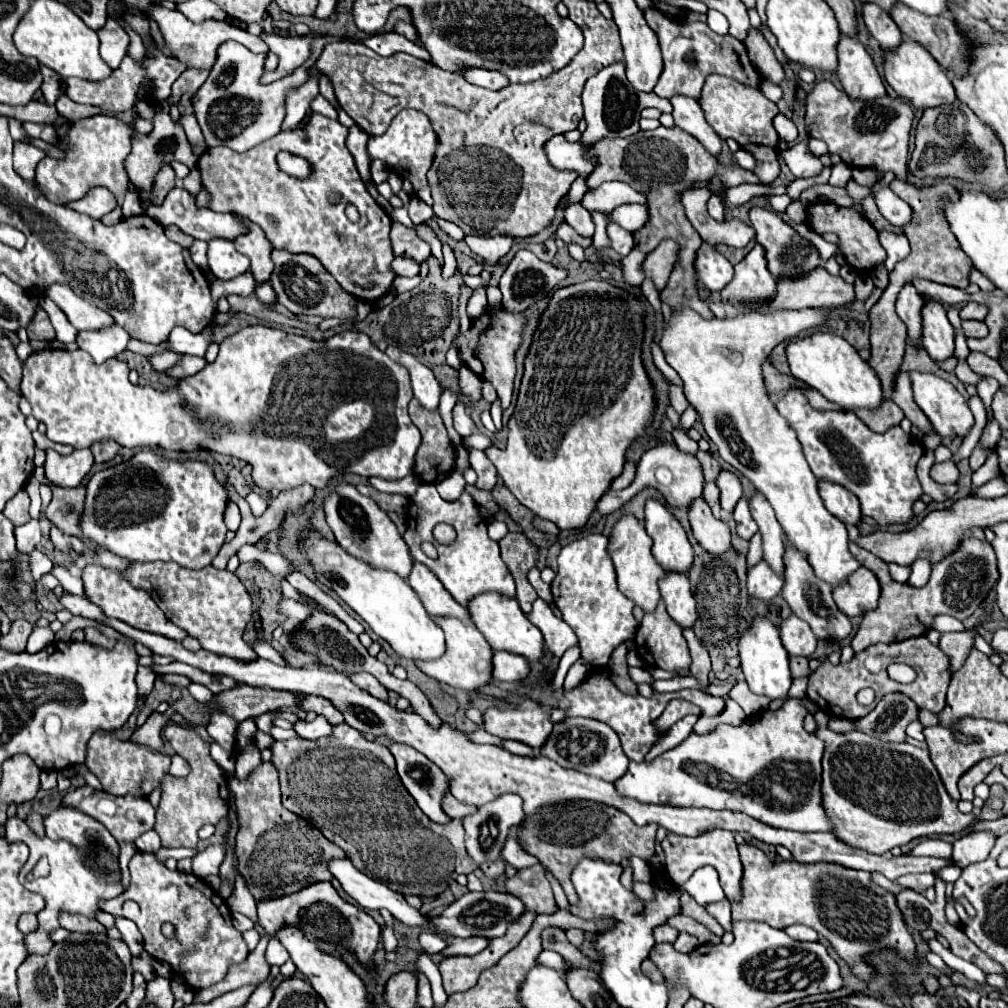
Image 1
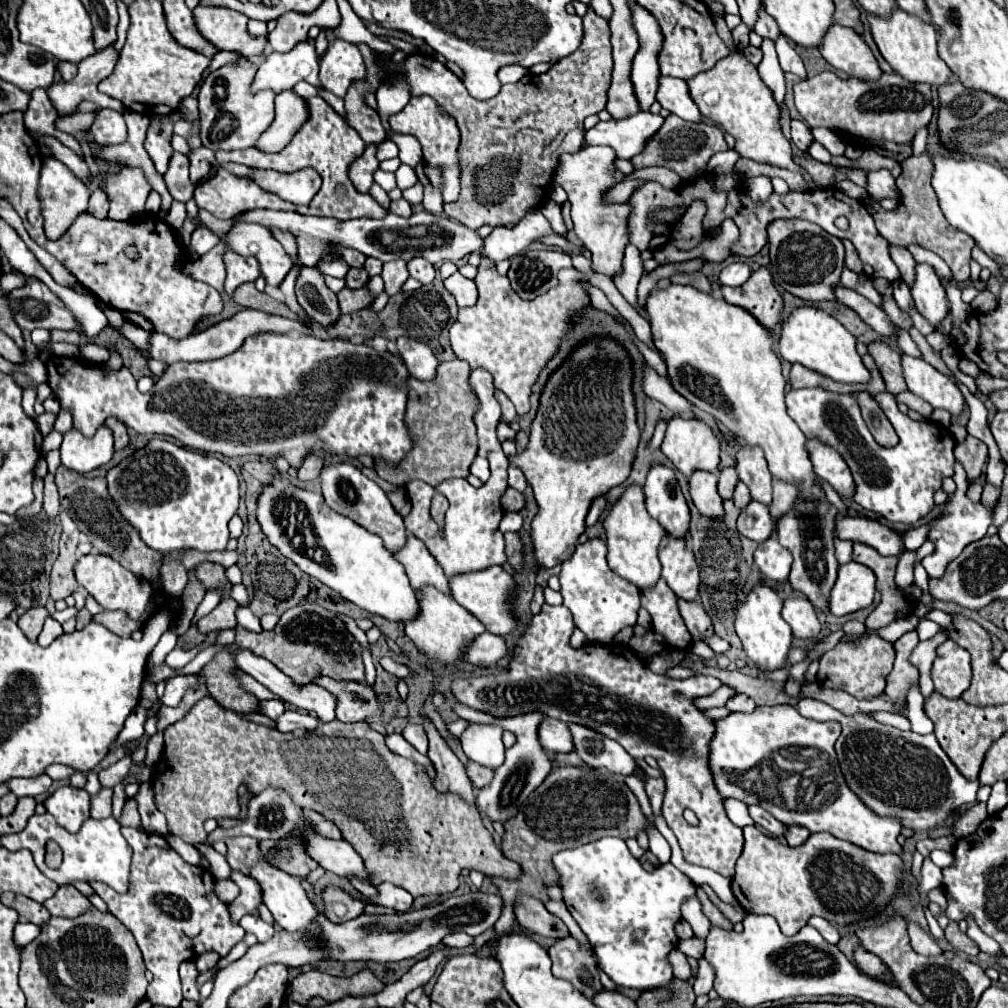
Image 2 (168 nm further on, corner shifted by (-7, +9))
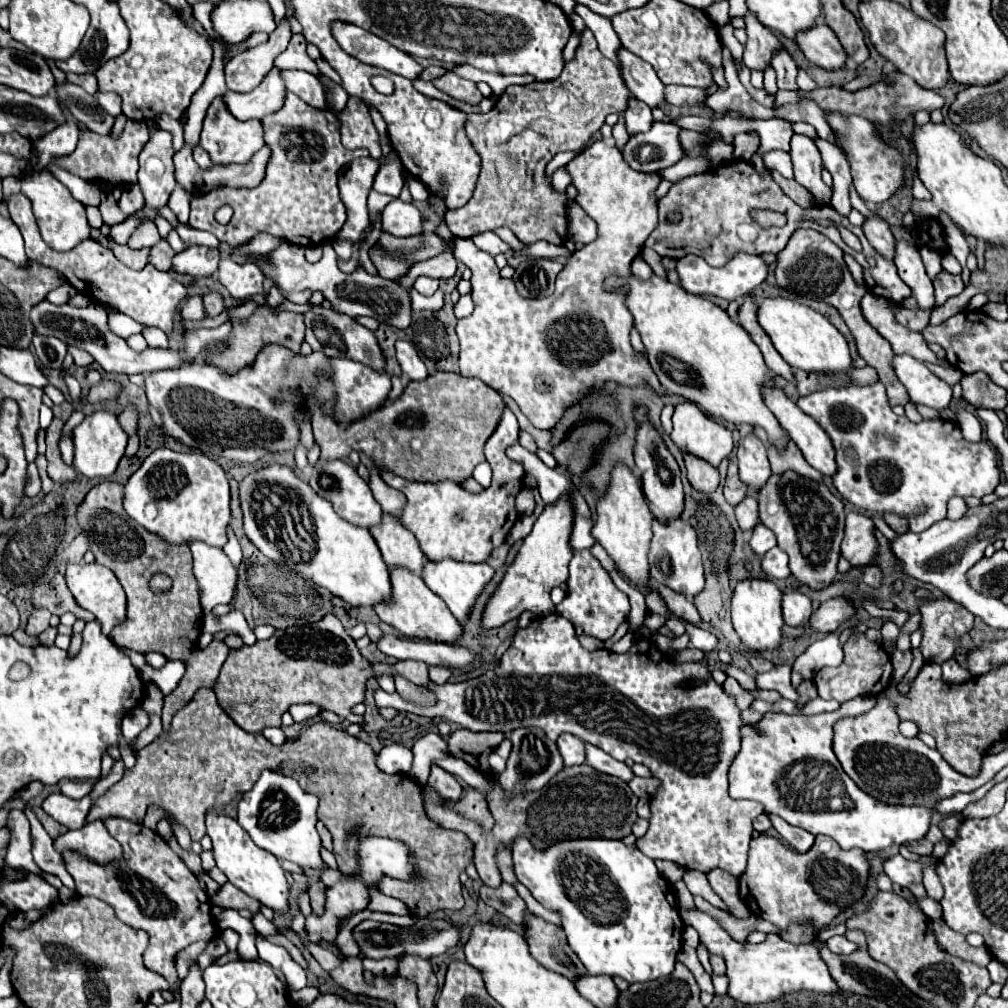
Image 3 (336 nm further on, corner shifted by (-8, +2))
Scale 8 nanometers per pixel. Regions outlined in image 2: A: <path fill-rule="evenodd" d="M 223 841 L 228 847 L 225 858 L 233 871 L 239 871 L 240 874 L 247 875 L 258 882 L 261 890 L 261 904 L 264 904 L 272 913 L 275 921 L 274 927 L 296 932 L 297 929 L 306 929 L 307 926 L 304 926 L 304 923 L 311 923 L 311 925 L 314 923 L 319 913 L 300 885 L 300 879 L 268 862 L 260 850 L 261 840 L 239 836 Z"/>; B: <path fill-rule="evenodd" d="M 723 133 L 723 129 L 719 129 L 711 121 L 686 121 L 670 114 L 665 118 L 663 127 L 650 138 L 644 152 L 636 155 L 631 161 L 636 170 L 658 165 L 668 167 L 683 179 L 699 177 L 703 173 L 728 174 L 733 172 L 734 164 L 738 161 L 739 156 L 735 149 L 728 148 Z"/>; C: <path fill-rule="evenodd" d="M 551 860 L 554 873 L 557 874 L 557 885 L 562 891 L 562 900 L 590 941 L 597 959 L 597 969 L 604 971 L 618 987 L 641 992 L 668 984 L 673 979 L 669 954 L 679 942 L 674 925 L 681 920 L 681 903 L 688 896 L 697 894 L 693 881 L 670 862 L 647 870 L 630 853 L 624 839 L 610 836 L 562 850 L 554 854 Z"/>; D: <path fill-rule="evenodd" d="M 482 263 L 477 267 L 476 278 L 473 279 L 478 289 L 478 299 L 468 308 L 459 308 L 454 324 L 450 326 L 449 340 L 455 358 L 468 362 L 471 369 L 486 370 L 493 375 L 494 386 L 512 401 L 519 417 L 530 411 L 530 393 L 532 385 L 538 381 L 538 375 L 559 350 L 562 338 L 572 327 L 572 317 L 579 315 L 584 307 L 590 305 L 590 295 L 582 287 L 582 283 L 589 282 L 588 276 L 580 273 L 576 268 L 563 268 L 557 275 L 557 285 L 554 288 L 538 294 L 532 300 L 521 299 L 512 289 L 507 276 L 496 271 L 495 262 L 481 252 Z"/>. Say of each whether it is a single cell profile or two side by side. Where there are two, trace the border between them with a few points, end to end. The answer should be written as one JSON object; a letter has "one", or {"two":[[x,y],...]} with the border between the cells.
{"A":"one","B":{"two":[[728,149],[718,151],[708,161],[704,172]]},"C":"one","D":"one"}

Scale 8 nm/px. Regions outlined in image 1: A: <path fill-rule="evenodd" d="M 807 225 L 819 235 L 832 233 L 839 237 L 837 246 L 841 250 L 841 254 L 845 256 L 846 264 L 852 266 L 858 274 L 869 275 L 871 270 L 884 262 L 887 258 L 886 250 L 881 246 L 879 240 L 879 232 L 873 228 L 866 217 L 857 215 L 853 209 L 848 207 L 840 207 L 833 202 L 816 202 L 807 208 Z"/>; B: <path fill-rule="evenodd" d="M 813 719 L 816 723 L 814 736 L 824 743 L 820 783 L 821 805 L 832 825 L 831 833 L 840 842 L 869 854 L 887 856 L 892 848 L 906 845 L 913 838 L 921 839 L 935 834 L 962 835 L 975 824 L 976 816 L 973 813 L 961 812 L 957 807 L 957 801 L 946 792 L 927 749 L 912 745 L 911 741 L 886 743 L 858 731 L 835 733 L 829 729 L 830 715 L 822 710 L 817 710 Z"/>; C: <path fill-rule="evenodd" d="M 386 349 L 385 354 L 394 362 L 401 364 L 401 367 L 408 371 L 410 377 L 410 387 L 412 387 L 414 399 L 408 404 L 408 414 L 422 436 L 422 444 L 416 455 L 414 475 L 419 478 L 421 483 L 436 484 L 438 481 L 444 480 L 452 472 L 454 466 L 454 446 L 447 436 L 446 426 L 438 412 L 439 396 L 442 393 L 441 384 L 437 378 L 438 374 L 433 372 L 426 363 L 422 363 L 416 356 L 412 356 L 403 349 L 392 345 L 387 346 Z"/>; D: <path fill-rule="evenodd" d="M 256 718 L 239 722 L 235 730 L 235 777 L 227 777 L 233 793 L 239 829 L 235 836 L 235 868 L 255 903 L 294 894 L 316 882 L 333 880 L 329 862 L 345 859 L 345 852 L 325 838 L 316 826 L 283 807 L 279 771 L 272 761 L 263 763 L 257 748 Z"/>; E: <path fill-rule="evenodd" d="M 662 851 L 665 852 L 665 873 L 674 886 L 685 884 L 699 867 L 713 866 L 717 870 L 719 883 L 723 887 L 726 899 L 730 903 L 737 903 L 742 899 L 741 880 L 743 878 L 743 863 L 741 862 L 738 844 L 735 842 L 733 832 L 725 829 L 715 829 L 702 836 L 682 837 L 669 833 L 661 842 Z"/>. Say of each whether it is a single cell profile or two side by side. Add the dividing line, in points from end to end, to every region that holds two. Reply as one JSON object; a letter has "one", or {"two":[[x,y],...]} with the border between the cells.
{"A":"one","B":"one","C":{"two":[[414,399],[427,410],[437,411]]},"D":{"two":[[264,763],[246,781],[234,778]]},"E":"one"}

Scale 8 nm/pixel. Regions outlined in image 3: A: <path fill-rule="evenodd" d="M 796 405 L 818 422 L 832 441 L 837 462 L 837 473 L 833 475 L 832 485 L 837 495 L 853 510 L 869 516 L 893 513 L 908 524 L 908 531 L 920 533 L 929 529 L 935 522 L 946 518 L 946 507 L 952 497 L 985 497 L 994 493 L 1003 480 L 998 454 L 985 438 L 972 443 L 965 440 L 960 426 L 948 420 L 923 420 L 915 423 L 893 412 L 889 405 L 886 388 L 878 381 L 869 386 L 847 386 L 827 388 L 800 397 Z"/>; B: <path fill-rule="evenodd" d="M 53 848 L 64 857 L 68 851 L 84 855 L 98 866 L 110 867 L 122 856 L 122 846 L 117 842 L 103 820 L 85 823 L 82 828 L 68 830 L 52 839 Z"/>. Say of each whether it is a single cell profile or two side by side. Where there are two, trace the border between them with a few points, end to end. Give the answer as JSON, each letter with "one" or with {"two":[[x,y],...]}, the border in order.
{"A":"one","B":"one"}

